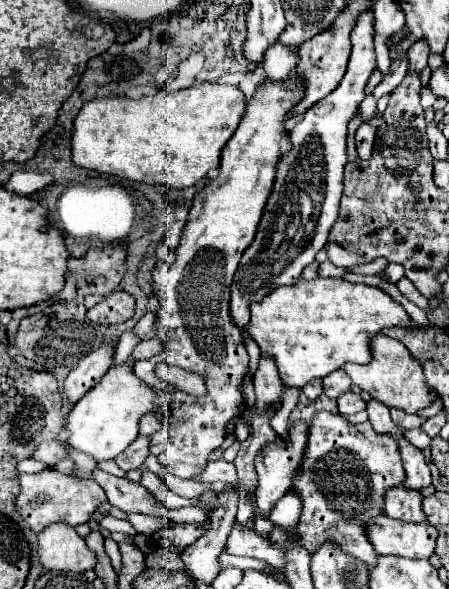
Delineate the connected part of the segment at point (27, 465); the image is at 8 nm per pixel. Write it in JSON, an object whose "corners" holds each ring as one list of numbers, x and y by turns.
{"corners":[[28,458,20,461,16,469,19,474,21,473,38,473,46,469,52,469,52,467,48,467,39,461,35,461,34,459]]}

